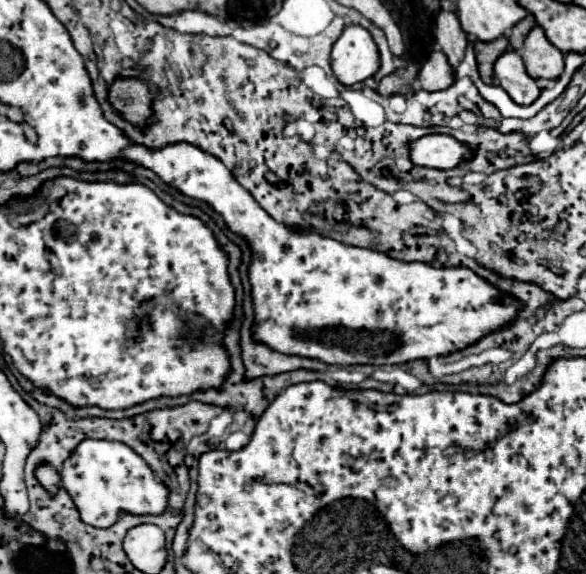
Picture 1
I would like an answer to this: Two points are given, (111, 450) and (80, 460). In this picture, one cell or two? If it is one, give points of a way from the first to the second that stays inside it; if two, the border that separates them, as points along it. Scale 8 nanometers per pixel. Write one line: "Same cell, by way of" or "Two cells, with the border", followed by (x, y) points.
Same cell, by way of (86, 451)

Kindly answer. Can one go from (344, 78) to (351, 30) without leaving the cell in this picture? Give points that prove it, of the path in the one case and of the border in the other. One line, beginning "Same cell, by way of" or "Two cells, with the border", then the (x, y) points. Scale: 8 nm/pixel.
Same cell, by way of (359, 46)

